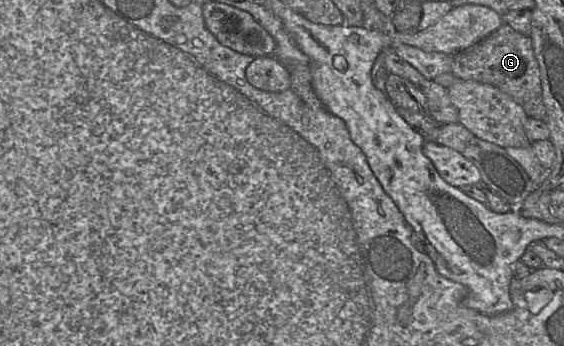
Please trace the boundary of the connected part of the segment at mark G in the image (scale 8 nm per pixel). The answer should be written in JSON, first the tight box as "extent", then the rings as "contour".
{"extent":[451,23,545,121],"contour":[[[503,23],[490,36],[454,54],[451,73],[460,80],[476,81],[498,88],[519,104],[528,117],[545,121],[540,70],[532,40],[529,35],[515,31],[508,24]]]}

